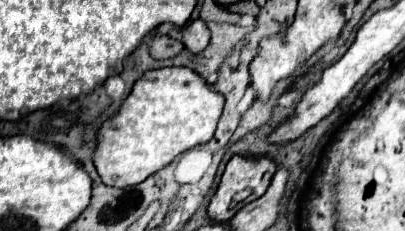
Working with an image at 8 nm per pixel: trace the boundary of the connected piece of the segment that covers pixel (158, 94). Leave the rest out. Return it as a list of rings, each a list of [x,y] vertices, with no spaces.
[[[159,68],[143,74],[133,84],[119,116],[107,120],[99,130],[95,168],[101,180],[117,188],[137,186],[183,152],[207,144],[213,138],[223,104],[225,96],[191,68]]]

